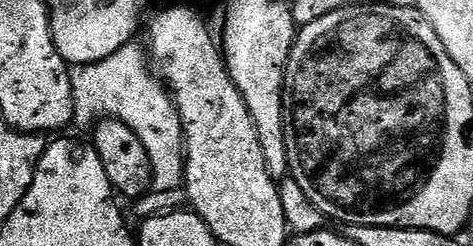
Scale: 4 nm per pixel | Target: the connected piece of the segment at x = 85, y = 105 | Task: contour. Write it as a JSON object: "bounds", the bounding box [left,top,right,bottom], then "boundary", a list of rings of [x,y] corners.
{"bounds":[69,44,184,192],"boundary":[[[124,44],[110,58],[98,63],[73,65],[69,69],[73,121],[86,128],[105,119],[118,120],[128,126],[138,135],[150,157],[152,189],[165,192],[184,184],[184,128],[173,97],[149,70],[145,51],[138,44]]]}

